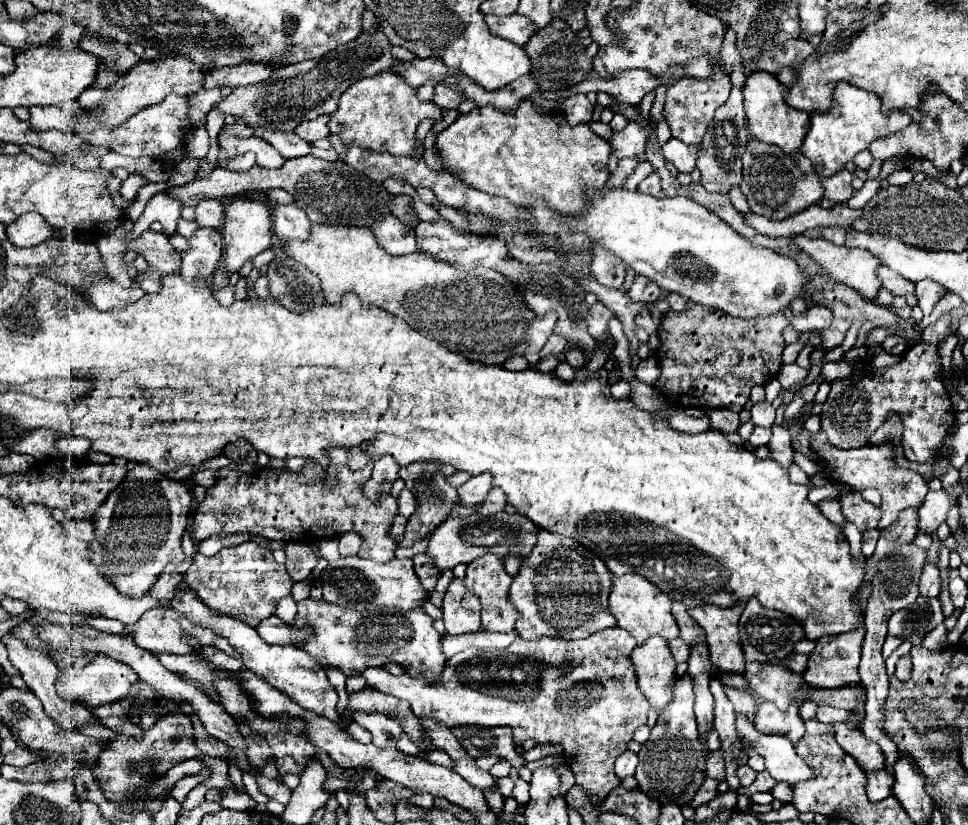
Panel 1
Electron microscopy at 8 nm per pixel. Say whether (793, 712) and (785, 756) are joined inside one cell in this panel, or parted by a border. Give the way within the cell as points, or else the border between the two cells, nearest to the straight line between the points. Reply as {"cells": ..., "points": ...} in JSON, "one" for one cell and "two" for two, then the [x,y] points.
{"cells":"two","points":[[753,724],[755,725],[755,728],[759,730],[759,732],[770,735],[786,736],[787,740],[791,741],[791,744],[797,746]]}

